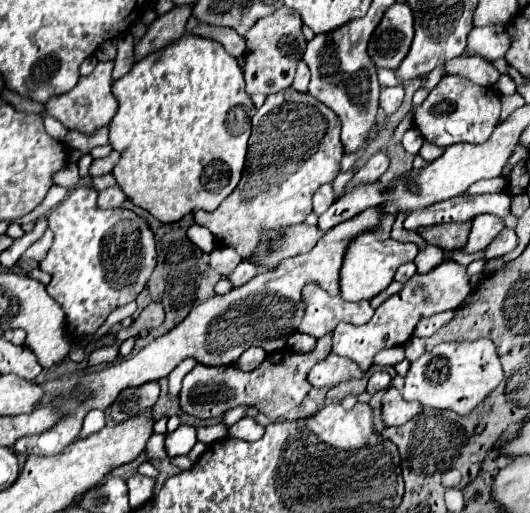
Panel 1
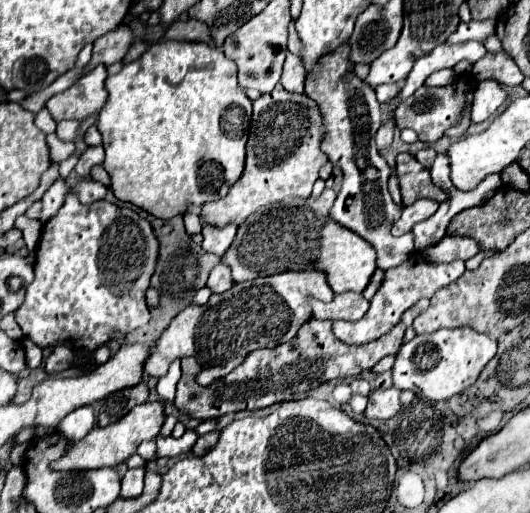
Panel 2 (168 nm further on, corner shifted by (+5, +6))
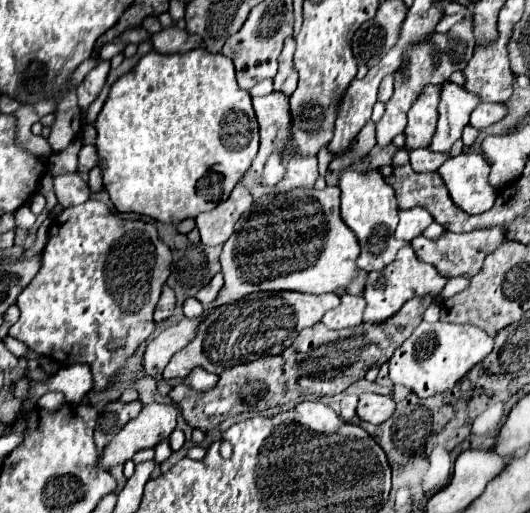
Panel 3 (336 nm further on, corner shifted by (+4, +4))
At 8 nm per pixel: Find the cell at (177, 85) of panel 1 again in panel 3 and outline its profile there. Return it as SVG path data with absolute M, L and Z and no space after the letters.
M194 48L194 50L184 52L184 54L160 54L160 52L150 50L146 56L142 56L138 60L138 64L130 72L122 74L112 84L108 100L106 100L106 104L104 104L94 126L98 130L98 138L96 138L98 166L102 168L104 188L108 190L110 200L116 206L116 210L144 214L144 216L150 216L158 222L166 222L166 224L180 224L184 218L196 218L200 212L212 210L220 202L224 202L230 196L236 182L250 170L252 160L256 158L256 152L258 152L258 122L256 122L256 116L254 116L254 110L252 110L250 94L246 90L238 88L232 60L226 58L224 54L206 52L204 48Z

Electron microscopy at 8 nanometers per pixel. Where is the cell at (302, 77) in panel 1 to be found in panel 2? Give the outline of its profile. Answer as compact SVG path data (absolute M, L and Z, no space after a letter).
M287 52L287 60L283 66L283 74L281 74L281 84L285 90L289 92L303 92L305 84L303 84L303 62L299 56Z

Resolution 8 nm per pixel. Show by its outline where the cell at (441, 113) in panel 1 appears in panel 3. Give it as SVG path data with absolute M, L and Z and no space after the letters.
M440 86L424 88L414 100L412 108L408 110L408 126L404 130L408 150L430 146L438 122L438 102Z

